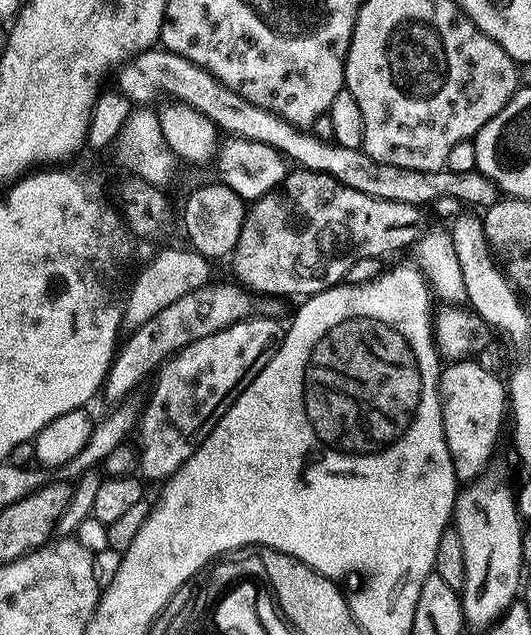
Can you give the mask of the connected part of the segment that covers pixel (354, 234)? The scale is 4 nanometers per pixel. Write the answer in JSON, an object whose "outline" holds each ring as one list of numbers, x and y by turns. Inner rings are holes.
{"outline":[[294,167,286,171,280,188,274,188,248,205,245,221,239,230,239,242,231,257,233,272,238,276,234,277,250,292,269,298,314,296,316,292,342,283,359,258,385,258,388,252,397,252,409,243,412,245,423,228,421,212,422,209,415,204,380,200,359,190,351,190,351,186,326,172]]}

